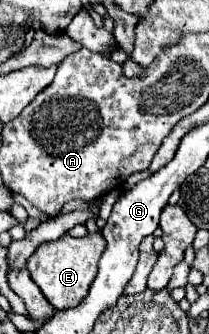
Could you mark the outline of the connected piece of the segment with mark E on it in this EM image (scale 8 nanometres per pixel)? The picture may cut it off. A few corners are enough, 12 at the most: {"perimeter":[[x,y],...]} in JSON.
{"perimeter":[[101,233],[63,235],[27,259],[55,309],[79,305],[97,275]]}

